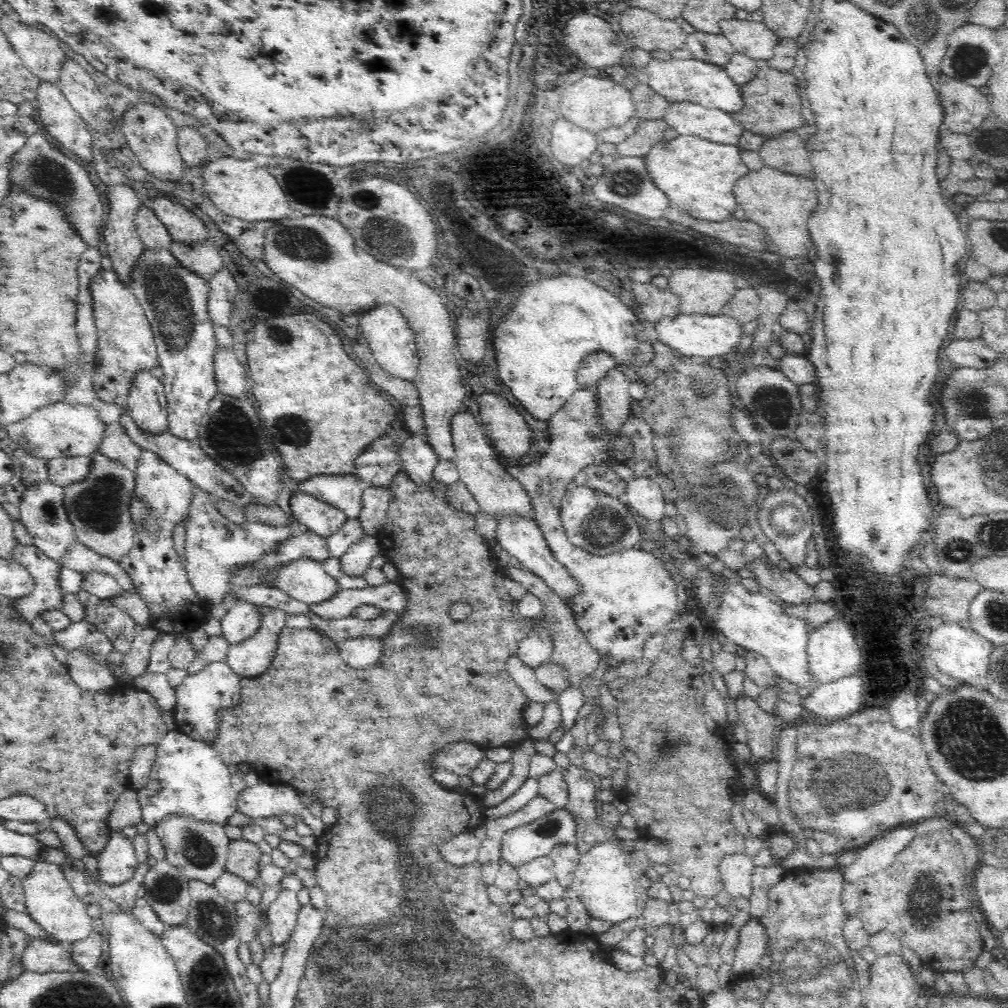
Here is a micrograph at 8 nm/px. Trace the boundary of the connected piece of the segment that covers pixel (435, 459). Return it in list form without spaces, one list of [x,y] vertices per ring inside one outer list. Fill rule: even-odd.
[[[410,437],[399,449],[403,469],[416,484],[426,484],[433,480],[440,458],[428,442]]]

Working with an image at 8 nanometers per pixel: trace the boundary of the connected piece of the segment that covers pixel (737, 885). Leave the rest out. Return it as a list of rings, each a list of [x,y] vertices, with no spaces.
[[[745,853],[728,854],[719,865],[724,892],[732,899],[748,899],[752,893],[752,872],[755,864]]]

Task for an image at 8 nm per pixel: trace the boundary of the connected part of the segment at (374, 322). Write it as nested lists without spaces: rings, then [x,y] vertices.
[[[380,304],[374,309],[365,310],[365,313],[361,314],[359,323],[360,334],[365,336],[375,359],[382,365],[382,368],[388,374],[412,382],[419,367],[417,342],[414,331],[408,325],[406,318],[398,311],[398,308],[394,305]]]

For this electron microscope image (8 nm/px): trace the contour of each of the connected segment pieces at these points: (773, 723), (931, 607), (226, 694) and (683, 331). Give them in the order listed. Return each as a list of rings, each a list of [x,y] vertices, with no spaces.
[[[740,693],[735,700],[738,719],[746,727],[747,745],[756,758],[770,760],[776,754],[776,737],[780,721],[762,710],[757,700]]]
[[[932,576],[930,578],[930,588],[928,588],[928,594],[926,594],[926,608],[932,616],[940,616],[944,622],[952,620],[953,623],[964,624],[968,620],[968,606],[972,604],[974,597],[982,591],[984,588],[978,582],[974,580],[950,580],[946,576]]]
[[[210,662],[204,670],[198,674],[187,674],[183,684],[175,689],[177,702],[173,710],[177,730],[186,733],[194,740],[202,740],[210,743],[217,737],[221,724],[221,710],[240,704],[242,676],[236,674],[232,667],[224,662]]]
[[[680,314],[674,317],[661,318],[650,326],[653,329],[656,340],[671,347],[682,356],[702,356],[702,358],[714,358],[732,352],[744,333],[742,325],[730,315],[710,316],[709,314]]]

